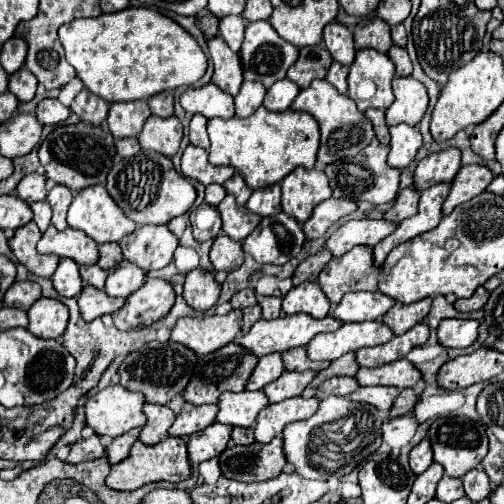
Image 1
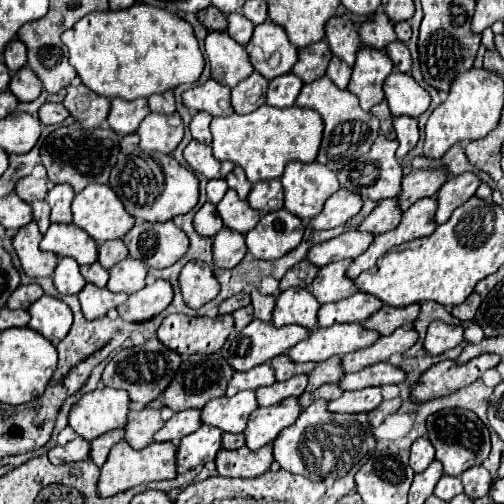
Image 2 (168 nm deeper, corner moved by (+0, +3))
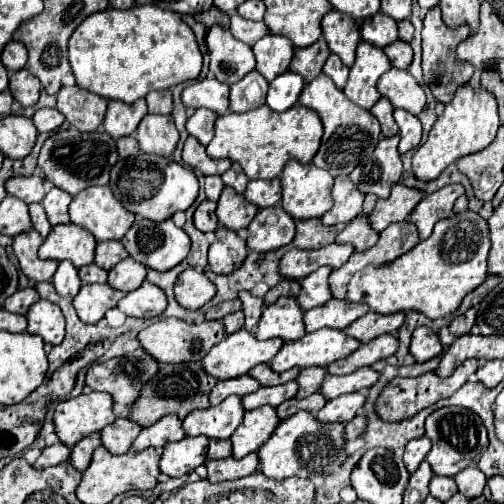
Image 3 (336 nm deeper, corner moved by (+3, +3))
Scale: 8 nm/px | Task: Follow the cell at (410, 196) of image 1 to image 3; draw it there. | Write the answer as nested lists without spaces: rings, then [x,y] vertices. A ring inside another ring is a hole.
[[[361,215],[357,219],[353,219],[335,239],[335,243],[351,243],[355,247],[355,251],[365,251],[371,249],[379,239],[379,233],[375,229],[371,229],[367,215]]]

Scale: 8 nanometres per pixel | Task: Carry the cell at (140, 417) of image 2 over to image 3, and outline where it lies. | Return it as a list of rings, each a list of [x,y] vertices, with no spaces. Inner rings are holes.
[[[119,417],[119,419],[115,419],[115,423],[107,425],[101,431],[101,445],[113,455],[123,455],[129,451],[131,443],[139,435],[139,431],[141,431],[141,427],[137,423],[129,421],[127,417]]]

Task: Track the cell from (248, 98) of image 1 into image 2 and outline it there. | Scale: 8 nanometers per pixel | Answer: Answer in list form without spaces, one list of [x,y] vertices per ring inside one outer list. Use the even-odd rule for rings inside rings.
[[[252,73],[248,79],[240,81],[232,89],[232,107],[236,113],[252,113],[260,105],[264,105],[264,93],[268,89],[268,81],[260,73]]]

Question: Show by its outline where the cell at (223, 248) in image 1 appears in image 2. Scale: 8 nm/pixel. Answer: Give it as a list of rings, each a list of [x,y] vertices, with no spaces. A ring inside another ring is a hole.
[[[222,227],[212,237],[212,253],[214,253],[214,265],[220,269],[232,269],[236,267],[246,253],[244,235],[230,231],[228,227]]]

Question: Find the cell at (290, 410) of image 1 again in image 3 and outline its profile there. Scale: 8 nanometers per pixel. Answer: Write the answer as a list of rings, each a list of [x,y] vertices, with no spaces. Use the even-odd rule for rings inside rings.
[[[269,405],[247,411],[243,417],[243,423],[237,427],[237,431],[231,437],[231,443],[233,443],[231,455],[235,459],[241,459],[247,453],[257,451],[269,439],[269,435],[275,431],[277,425],[279,425],[277,411]]]

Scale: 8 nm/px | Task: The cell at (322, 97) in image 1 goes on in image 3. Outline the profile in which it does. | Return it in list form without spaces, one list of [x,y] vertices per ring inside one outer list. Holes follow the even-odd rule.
[[[321,73],[321,77],[317,77],[305,85],[305,89],[301,91],[299,103],[303,107],[317,111],[323,121],[325,133],[321,139],[321,147],[319,147],[317,155],[313,157],[313,165],[317,165],[319,169],[327,169],[333,177],[349,175],[355,169],[355,163],[359,163],[361,157],[369,155],[371,149],[375,149],[377,141],[381,139],[379,121],[369,111],[361,109],[359,105],[353,105],[345,97],[345,93],[339,91],[325,73]]]

